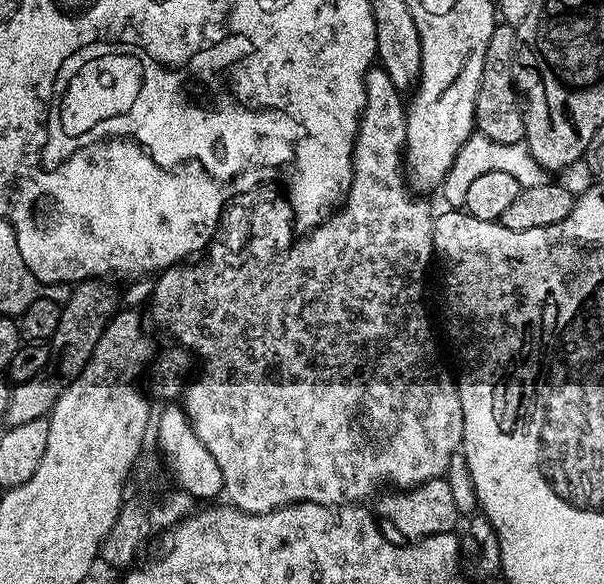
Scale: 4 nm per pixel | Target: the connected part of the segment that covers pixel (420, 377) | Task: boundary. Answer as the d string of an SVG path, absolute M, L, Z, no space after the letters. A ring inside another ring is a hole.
M382 69L369 70L366 79L366 104L352 149L350 188L335 215L336 222L325 221L315 227L316 238L308 242L308 246L312 246L312 250L308 250L308 270L296 270L296 274L292 274L292 270L284 270L284 290L268 294L268 322L256 322L256 326L252 326L252 322L248 322L248 326L208 326L208 334L204 334L204 330L192 330L192 322L188 322L188 314L196 314L196 310L192 310L192 298L188 298L188 302L180 298L180 302L176 302L176 310L168 314L168 318L172 318L172 326L176 326L176 332L171 337L189 351L200 350L200 358L204 361L204 371L201 372L200 379L198 374L198 377L189 381L184 388L182 409L187 414L198 440L206 444L206 452L214 456L214 461L222 472L223 497L240 510L251 514L265 514L289 506L292 502L313 502L329 508L336 508L341 504L360 504L365 501L363 498L371 499L377 491L389 484L396 488L411 488L420 486L431 478L444 476L451 457L461 449L464 441L464 421L460 388L453 371L451 374L444 367L444 362L436 351L432 326L424 315L424 273L427 272L428 265L433 265L434 262L434 210L420 199L423 197L413 193L406 181L404 148L407 115L405 95L398 88L394 88L394 80L390 80L390 76Z

